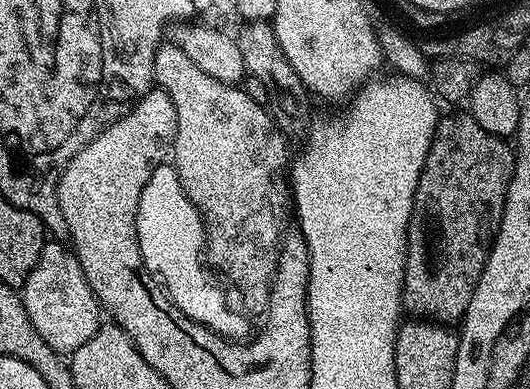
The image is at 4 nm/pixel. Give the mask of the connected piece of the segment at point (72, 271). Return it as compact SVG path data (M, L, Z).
M44 242L37 265L33 265L29 277L21 285L21 298L33 329L51 349L64 357L81 349L81 345L100 329L101 304L70 246Z

